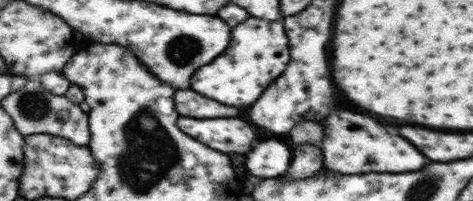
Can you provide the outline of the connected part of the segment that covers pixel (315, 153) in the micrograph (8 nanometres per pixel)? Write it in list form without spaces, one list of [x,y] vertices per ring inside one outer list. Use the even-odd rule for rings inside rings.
[[[303,143],[295,149],[291,165],[286,173],[279,177],[284,179],[307,179],[324,167],[324,157],[317,144]]]

